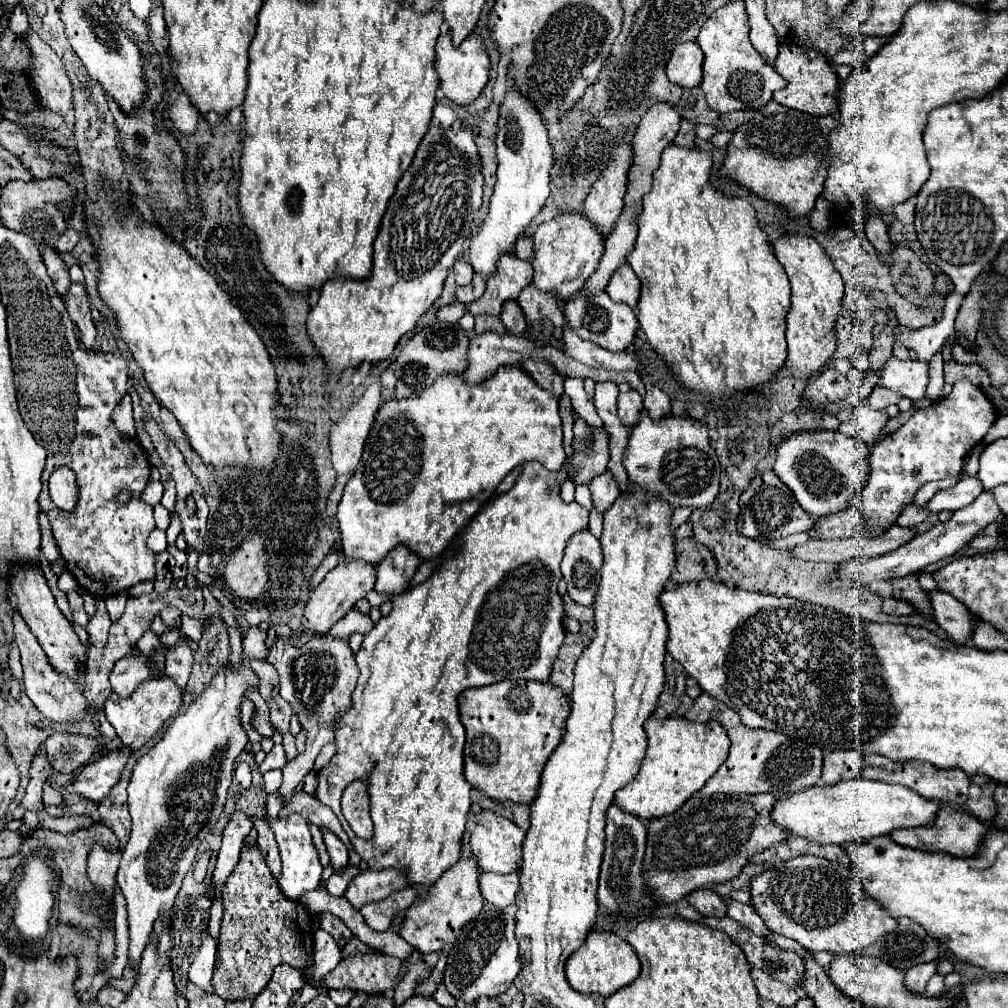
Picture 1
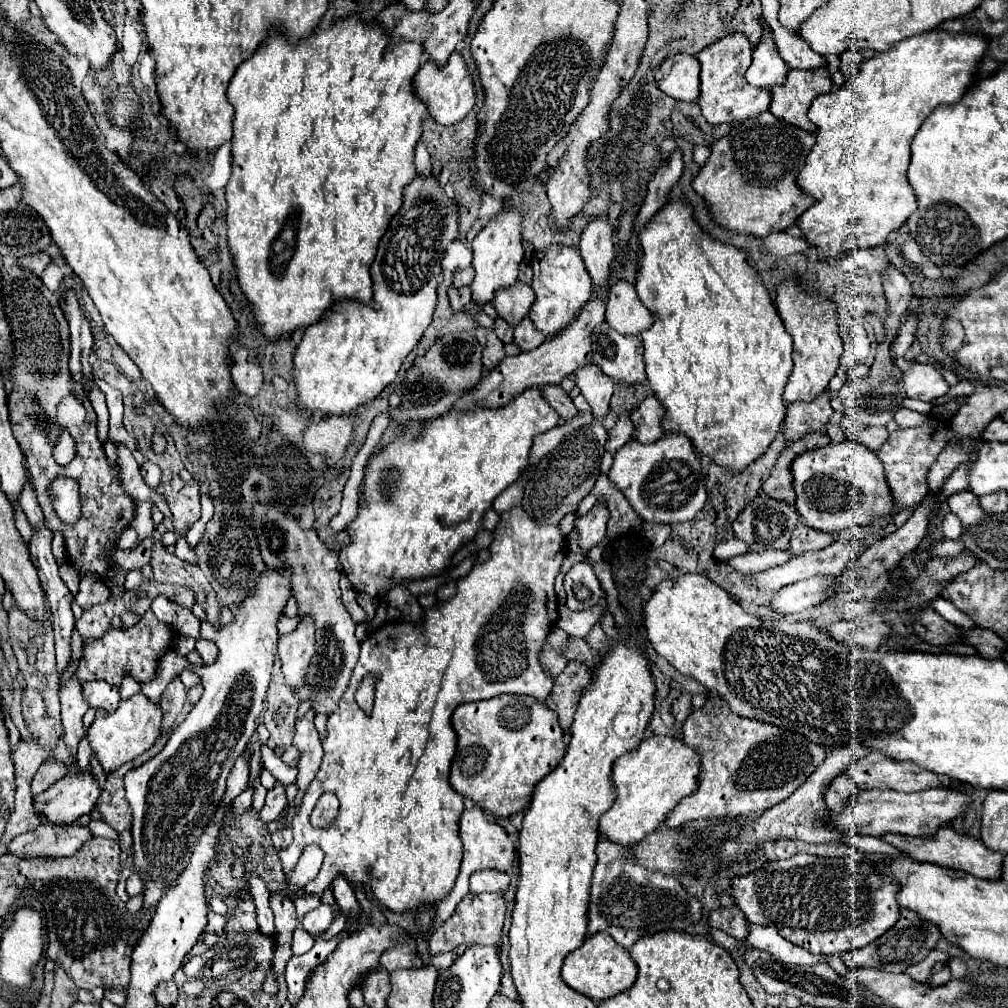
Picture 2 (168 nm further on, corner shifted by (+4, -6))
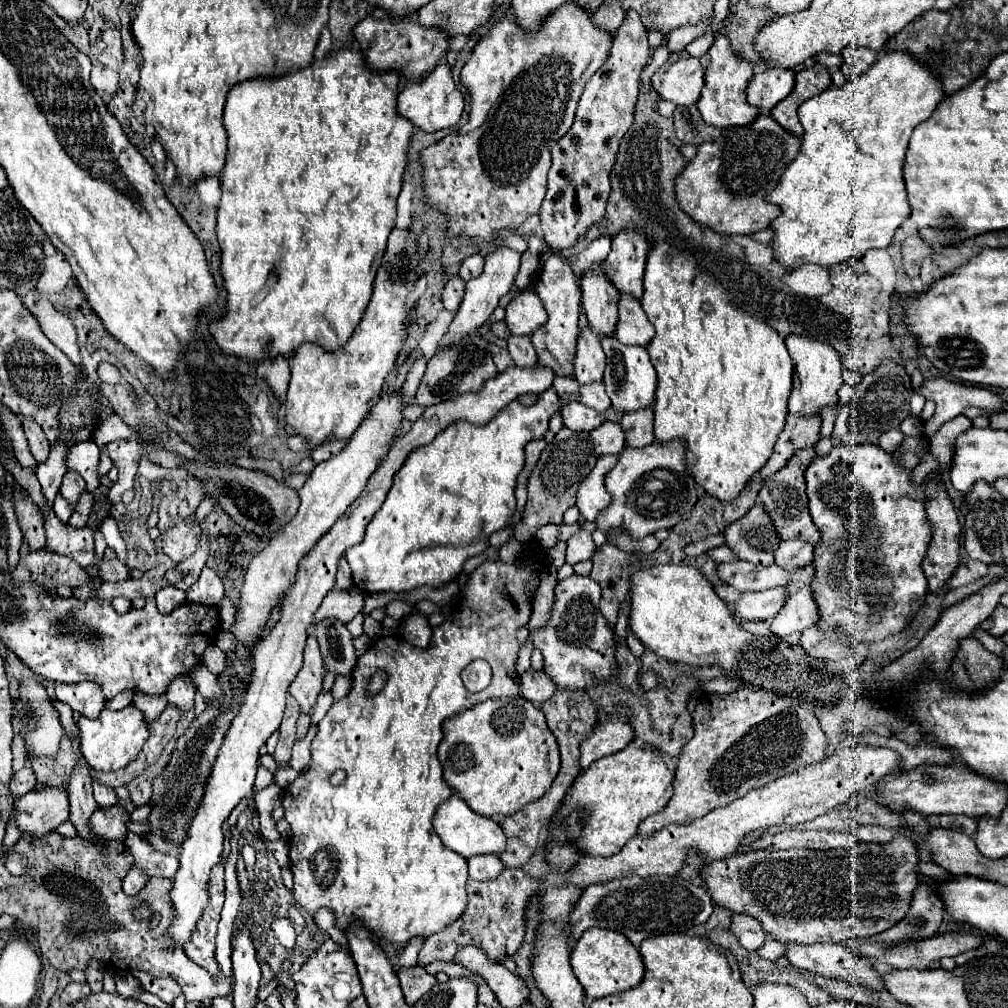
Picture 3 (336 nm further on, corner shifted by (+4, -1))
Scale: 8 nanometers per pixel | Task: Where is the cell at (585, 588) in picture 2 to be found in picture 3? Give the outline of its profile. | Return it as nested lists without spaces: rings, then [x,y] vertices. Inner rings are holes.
[[[573,574],[567,580],[559,580],[555,588],[555,608],[549,624],[541,632],[533,632],[533,644],[543,652],[545,658],[545,672],[555,680],[557,688],[587,688],[599,680],[607,680],[611,674],[615,674],[615,640],[613,632],[609,630],[609,624],[605,624],[601,612],[599,612],[599,598],[601,588],[595,580],[589,576]]]

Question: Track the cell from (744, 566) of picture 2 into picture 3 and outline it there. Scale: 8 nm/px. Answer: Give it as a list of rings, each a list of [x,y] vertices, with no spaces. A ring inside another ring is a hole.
[[[719,546],[719,548],[713,548],[713,550],[709,550],[707,552],[715,562],[735,562],[735,560],[739,560],[737,558],[737,554],[731,550],[731,548],[725,548],[725,546]]]

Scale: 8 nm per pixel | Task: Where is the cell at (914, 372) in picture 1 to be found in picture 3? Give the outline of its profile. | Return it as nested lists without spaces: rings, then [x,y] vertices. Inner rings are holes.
[[[943,376],[925,378],[917,392],[921,396],[925,396],[927,400],[933,400],[937,404],[935,414],[923,424],[925,436],[929,436],[929,438],[933,438],[933,434],[941,428],[941,424],[963,414],[963,410],[967,406],[1005,410],[1005,402],[999,400],[991,390],[965,386],[961,382],[953,382],[953,380],[943,378]]]

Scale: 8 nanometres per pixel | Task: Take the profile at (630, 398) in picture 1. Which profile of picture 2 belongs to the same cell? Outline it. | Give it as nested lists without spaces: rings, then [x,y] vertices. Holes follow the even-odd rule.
[[[621,415],[615,423],[615,427],[609,431],[609,439],[605,443],[605,449],[609,453],[617,453],[617,449],[621,449],[627,441],[633,439],[633,423],[629,419],[629,415]]]

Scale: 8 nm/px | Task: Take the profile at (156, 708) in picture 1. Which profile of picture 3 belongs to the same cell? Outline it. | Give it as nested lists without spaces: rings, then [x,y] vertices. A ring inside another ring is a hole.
[[[129,704],[123,710],[103,710],[99,718],[87,718],[81,716],[77,722],[81,730],[81,750],[85,760],[93,770],[119,770],[123,764],[129,764],[137,752],[143,748],[143,744],[149,738],[149,724],[145,722],[145,716],[141,710],[137,710],[133,704]]]

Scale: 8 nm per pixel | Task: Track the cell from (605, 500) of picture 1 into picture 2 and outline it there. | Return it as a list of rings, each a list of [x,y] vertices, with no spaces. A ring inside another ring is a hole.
[[[595,505],[585,517],[577,519],[577,533],[579,533],[579,547],[583,551],[589,551],[591,547],[599,545],[605,537],[605,525],[607,525],[609,513],[605,505]]]

